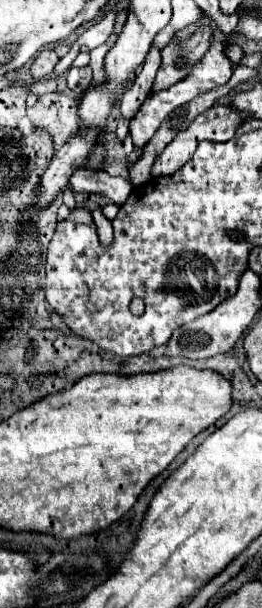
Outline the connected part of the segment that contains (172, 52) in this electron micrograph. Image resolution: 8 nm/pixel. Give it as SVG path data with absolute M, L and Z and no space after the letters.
M204 25L198 27L196 31L198 31L198 35L196 35L198 45L194 43L192 47L164 47L162 49L162 65L156 73L152 91L162 91L162 89L172 87L182 77L188 75L188 71L194 63L200 63L202 55L210 47L214 33L210 27L204 27Z

